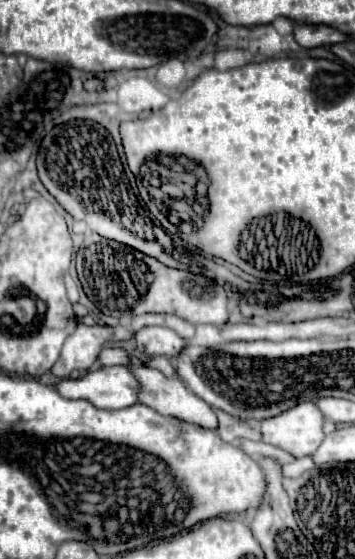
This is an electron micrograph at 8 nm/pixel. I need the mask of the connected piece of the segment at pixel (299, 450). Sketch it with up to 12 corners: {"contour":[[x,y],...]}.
{"contour":[[301,402],[261,420],[263,442],[295,458],[323,440],[323,414]]}

